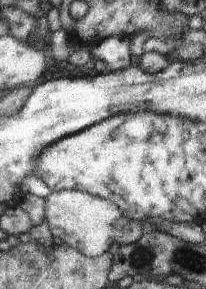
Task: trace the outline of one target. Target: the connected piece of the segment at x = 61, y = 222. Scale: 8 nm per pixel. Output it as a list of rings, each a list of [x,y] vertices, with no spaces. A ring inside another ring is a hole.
[[[64,189],[46,197],[46,218],[53,236],[87,257],[104,254],[112,244],[136,242],[144,233],[140,221],[130,220],[111,200],[84,191]]]

